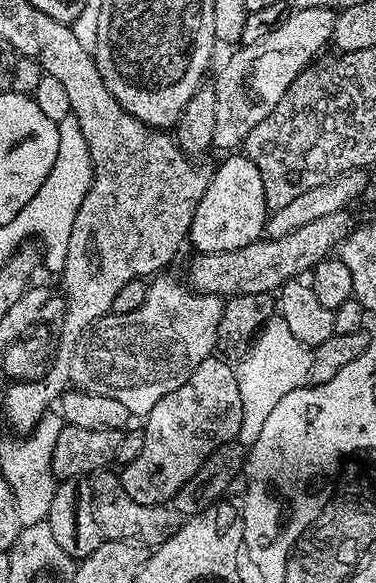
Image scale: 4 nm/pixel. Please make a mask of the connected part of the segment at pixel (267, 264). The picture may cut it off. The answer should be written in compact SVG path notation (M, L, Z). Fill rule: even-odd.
M348 210L330 212L330 216L310 220L310 224L302 224L302 228L286 232L286 236L265 236L259 242L246 244L246 248L234 248L234 252L193 253L187 285L197 294L215 294L221 300L246 296L247 293L272 294L279 291L287 282L307 275L339 247L340 241L354 229L350 215Z

